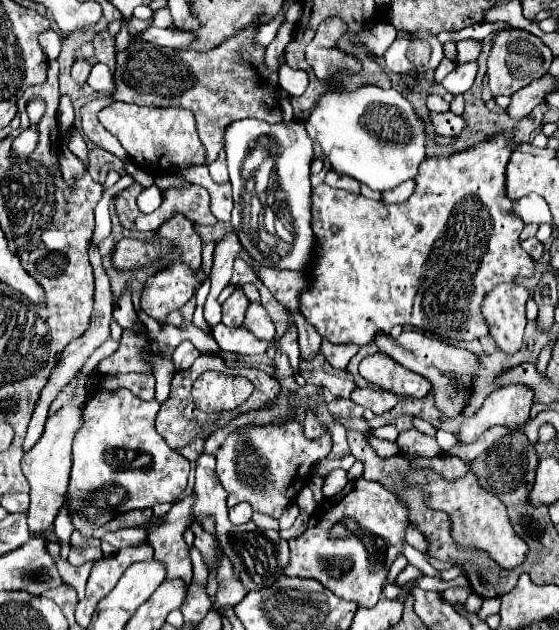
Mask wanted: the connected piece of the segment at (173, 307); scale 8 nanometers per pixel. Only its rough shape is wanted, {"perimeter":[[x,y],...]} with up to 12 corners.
{"perimeter":[[169,265],[151,275],[143,311],[161,321],[195,293],[203,273]]}

